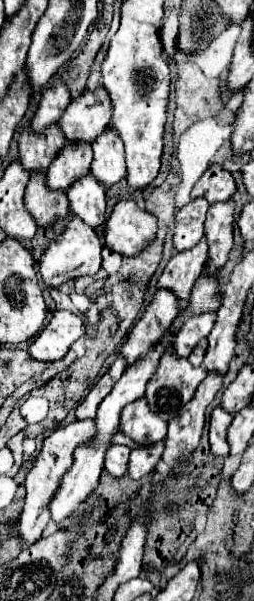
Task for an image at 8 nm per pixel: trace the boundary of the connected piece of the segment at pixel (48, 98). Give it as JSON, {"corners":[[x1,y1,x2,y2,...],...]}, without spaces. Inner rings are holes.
{"corners":[[62,80,52,82,52,86,48,86,42,94,40,106,38,106,36,116,32,120,32,128,40,136,44,136,44,132,62,118,62,114,68,108,70,102,72,102,72,98,70,98,70,92,64,86,64,82]]}

